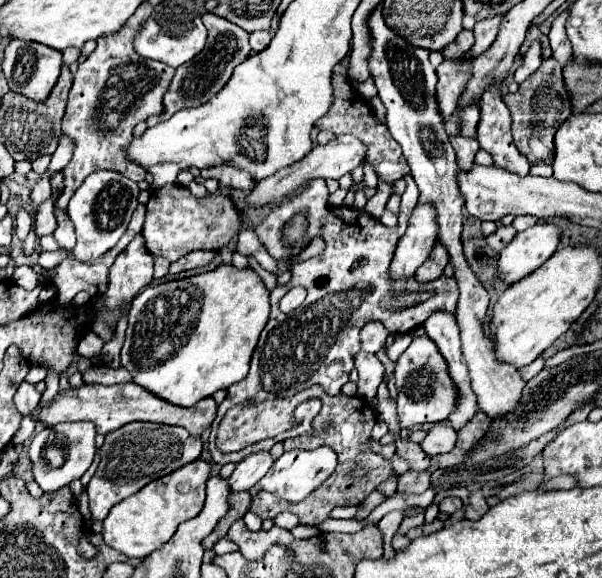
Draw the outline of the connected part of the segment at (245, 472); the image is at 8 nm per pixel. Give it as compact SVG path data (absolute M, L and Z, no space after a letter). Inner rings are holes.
M256 452L250 454L248 458L244 458L236 470L230 476L230 490L232 492L240 492L240 490L250 490L252 484L256 484L272 466L272 458L270 452Z

